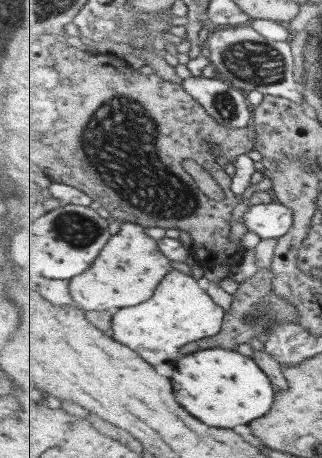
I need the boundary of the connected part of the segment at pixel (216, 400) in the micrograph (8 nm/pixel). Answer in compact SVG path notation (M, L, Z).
M197 351L177 363L173 381L175 393L179 393L179 401L187 405L187 411L215 427L233 429L237 425L247 425L253 419L267 415L275 403L275 389L271 379L251 357L245 357L239 351Z

